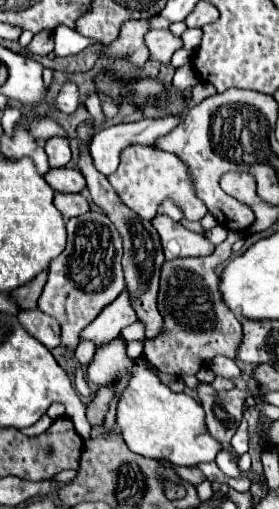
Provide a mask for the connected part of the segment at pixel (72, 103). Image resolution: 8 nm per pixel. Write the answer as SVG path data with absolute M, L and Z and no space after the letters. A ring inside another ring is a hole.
M65 81L59 97L57 97L57 107L59 111L67 111L67 113L75 113L79 107L79 89L73 81Z

